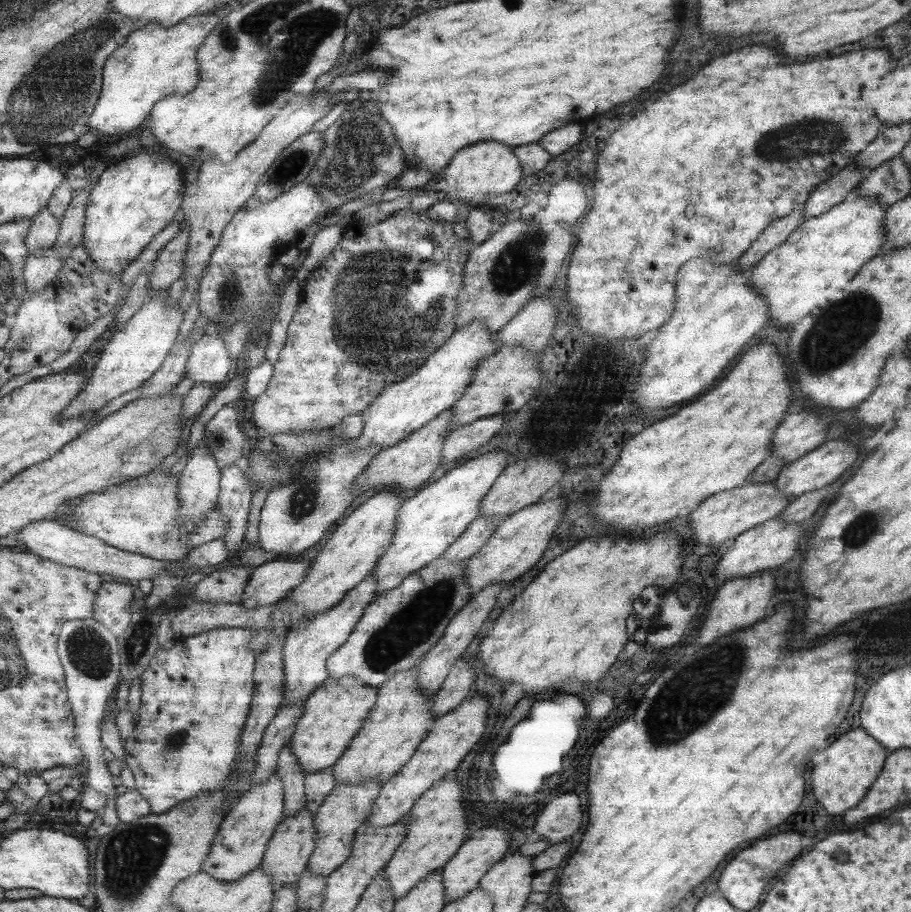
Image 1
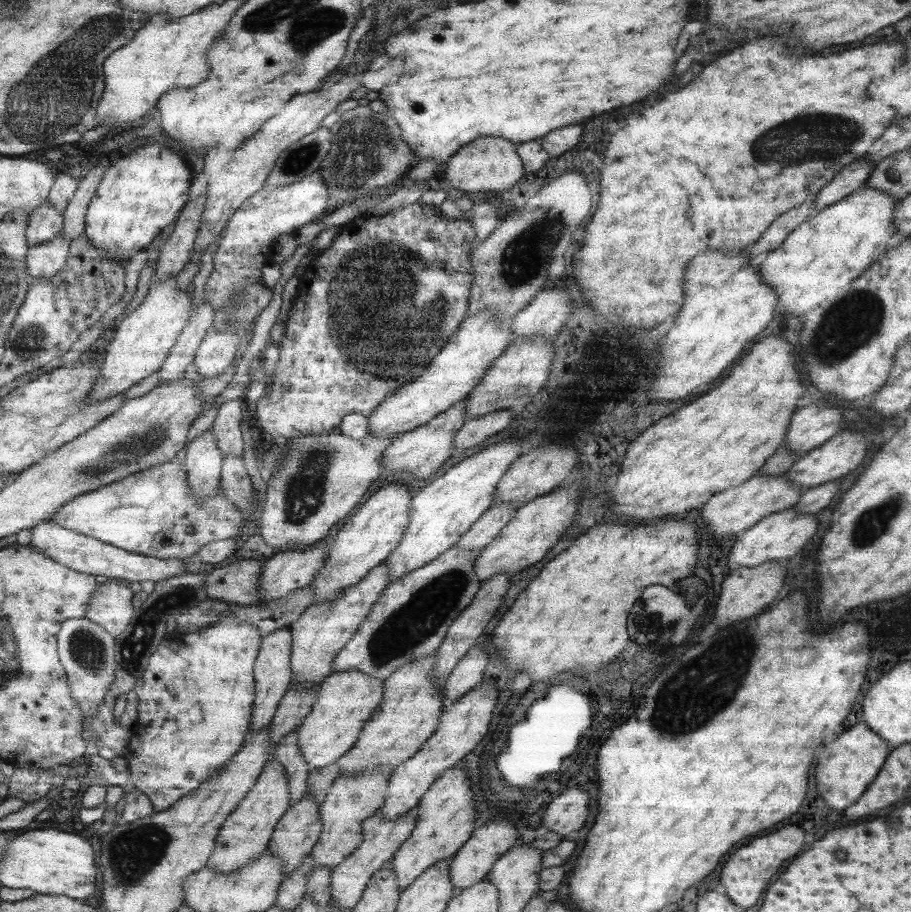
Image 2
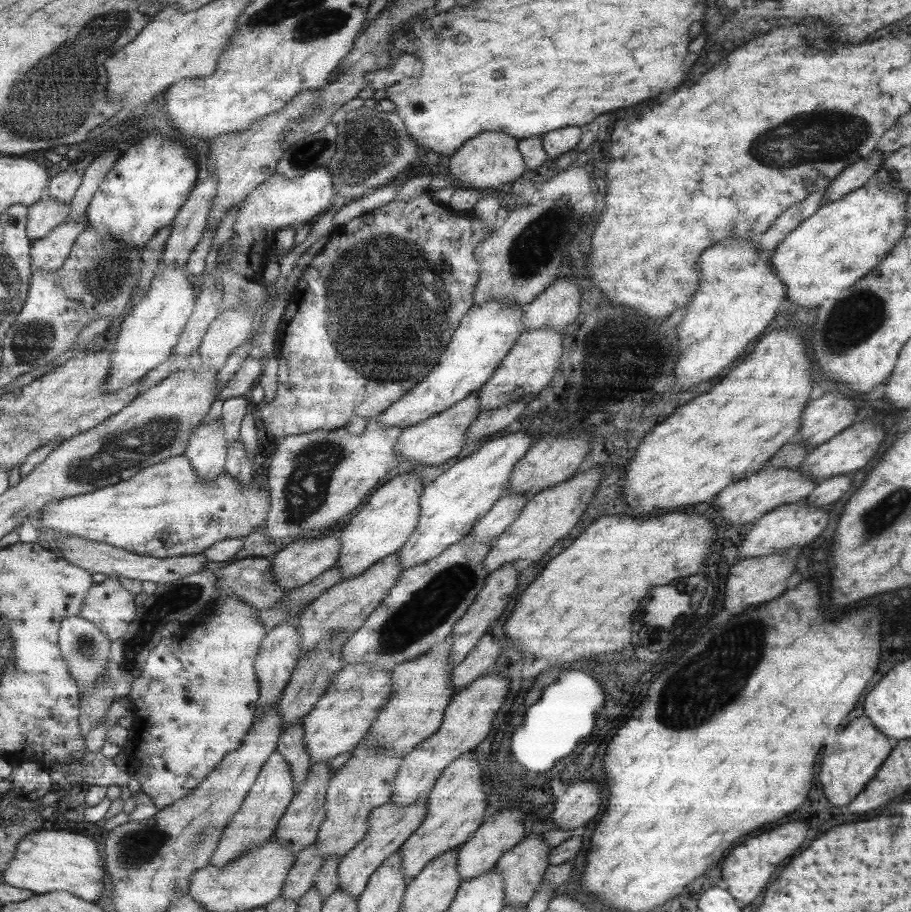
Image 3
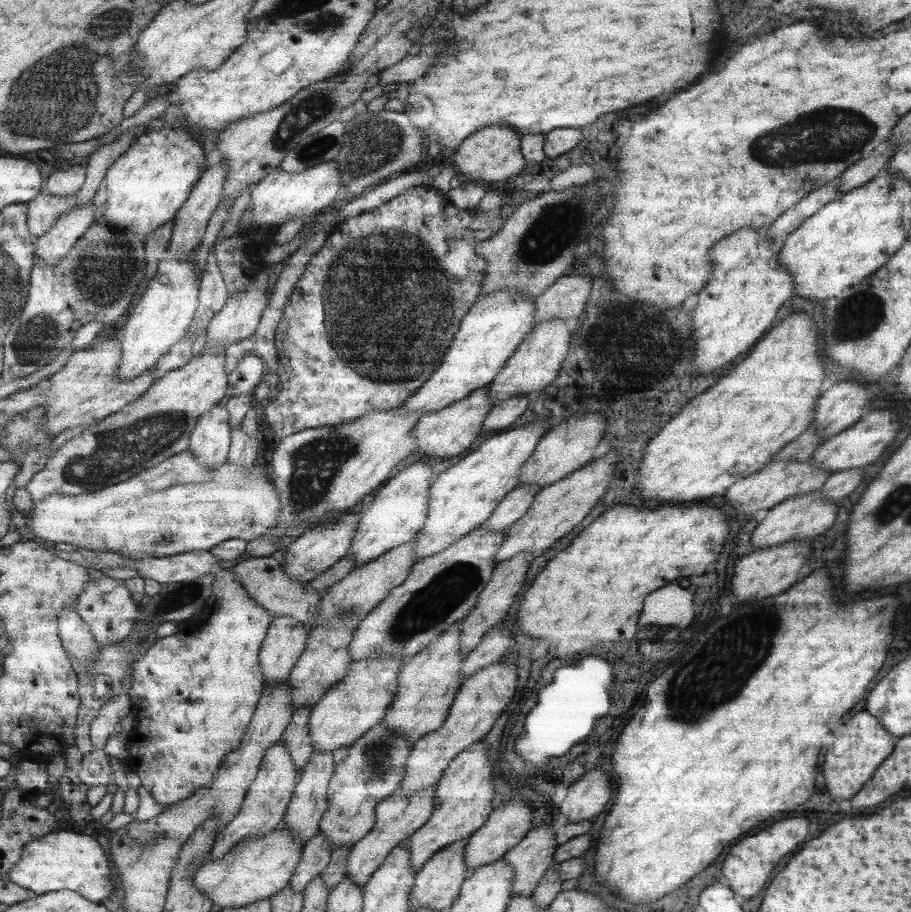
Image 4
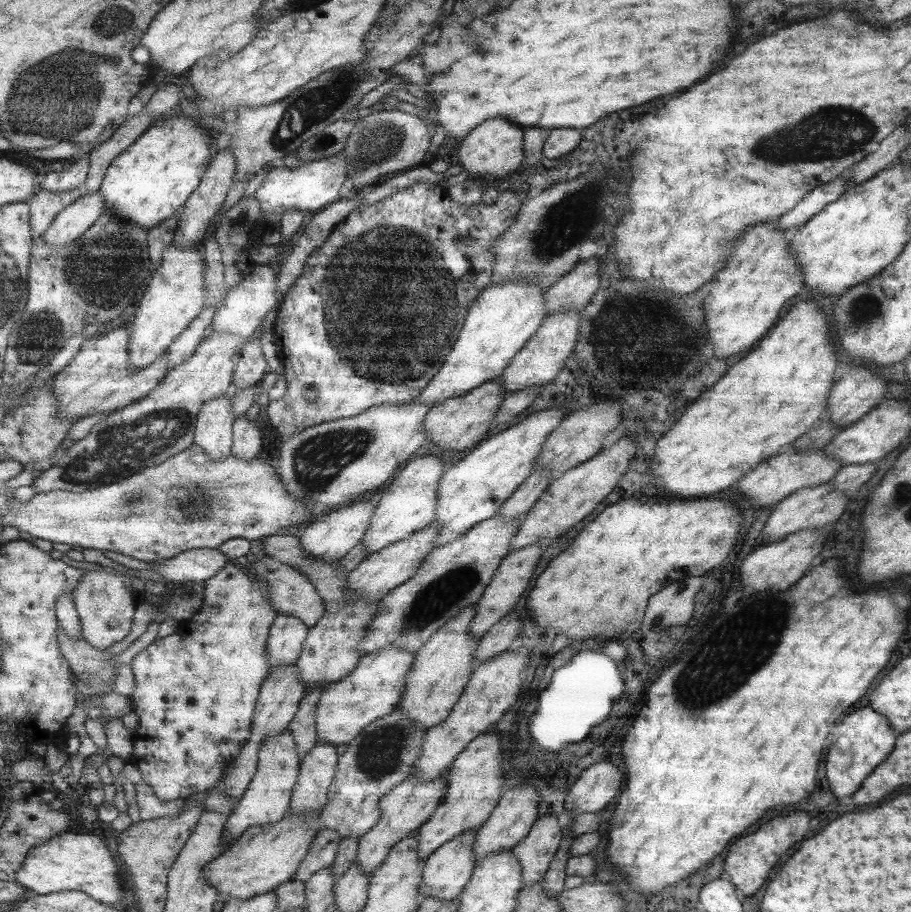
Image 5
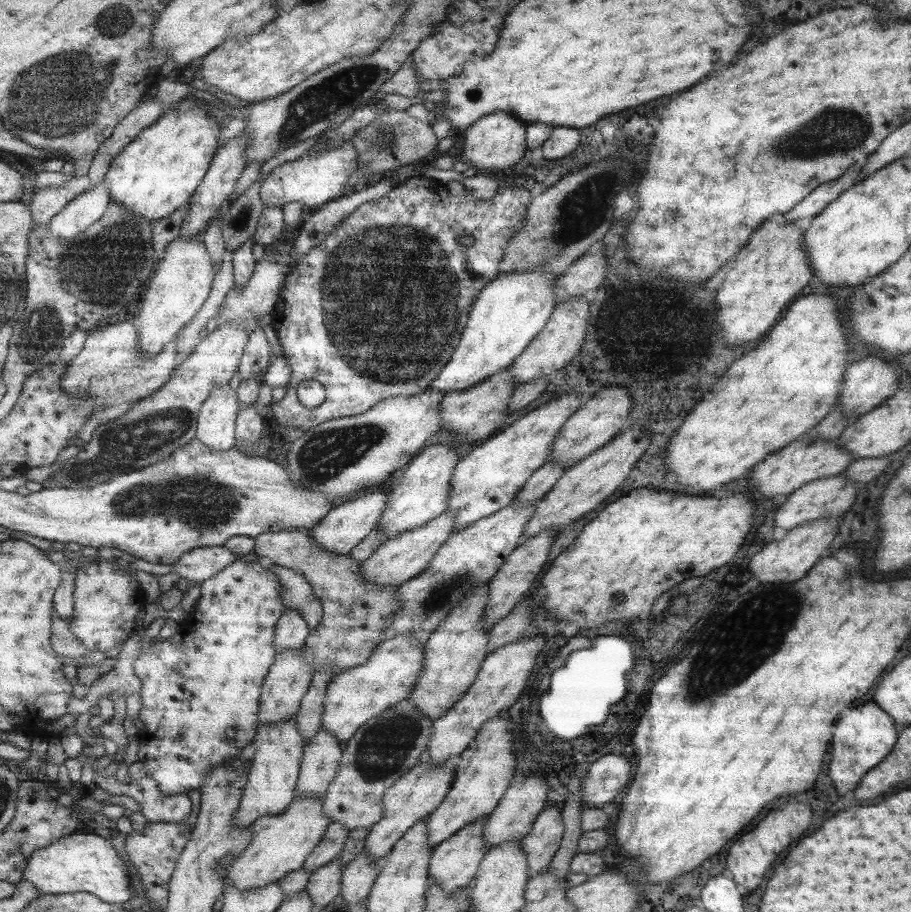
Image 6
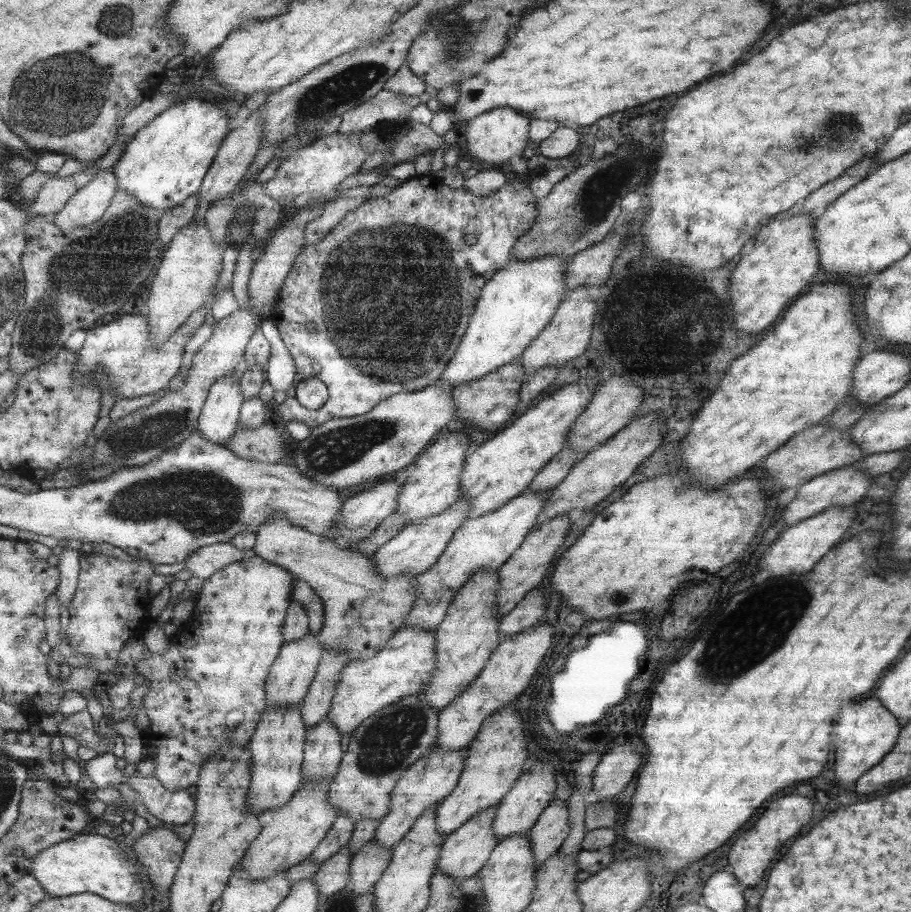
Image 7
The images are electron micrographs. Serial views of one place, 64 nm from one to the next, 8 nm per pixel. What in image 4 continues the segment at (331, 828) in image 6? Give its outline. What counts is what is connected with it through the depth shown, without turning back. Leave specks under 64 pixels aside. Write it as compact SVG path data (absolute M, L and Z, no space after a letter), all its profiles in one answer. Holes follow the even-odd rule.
M321 831L311 835L302 849L302 858L288 882L291 889L302 892L307 882L319 875L330 863L331 853L332 846L327 844L327 839Z

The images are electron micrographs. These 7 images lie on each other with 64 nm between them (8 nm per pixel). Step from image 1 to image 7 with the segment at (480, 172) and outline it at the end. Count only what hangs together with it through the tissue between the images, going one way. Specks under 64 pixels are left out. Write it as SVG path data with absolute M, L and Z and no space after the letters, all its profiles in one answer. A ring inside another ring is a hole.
M495 108L489 112L483 112L479 116L470 118L465 122L465 142L467 144L467 152L471 158L483 164L486 168L490 168L490 164L502 164L511 156L519 156L525 146L527 146L529 134L529 120L525 116L521 116L519 112L511 110L511 108Z

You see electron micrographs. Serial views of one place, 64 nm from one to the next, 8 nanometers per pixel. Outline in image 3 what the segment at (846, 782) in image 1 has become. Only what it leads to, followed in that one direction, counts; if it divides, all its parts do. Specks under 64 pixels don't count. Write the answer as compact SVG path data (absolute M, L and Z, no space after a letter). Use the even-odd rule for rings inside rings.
M865 716L847 724L843 732L839 732L837 742L821 758L819 780L825 798L835 806L847 804L851 798L855 798L855 794L861 792L863 786L875 776L895 745L895 739L883 736L883 733Z

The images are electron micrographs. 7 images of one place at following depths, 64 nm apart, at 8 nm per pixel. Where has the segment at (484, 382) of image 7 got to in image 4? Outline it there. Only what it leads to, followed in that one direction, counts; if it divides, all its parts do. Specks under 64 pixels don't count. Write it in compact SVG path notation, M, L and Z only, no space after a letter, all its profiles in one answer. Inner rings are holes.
M481 387L469 393L465 398L441 408L441 410L429 411L420 416L412 428L412 435L416 442L416 447L412 452L423 452L429 458L441 459L461 454L482 430L482 422L486 420L493 405L488 396L488 388Z

